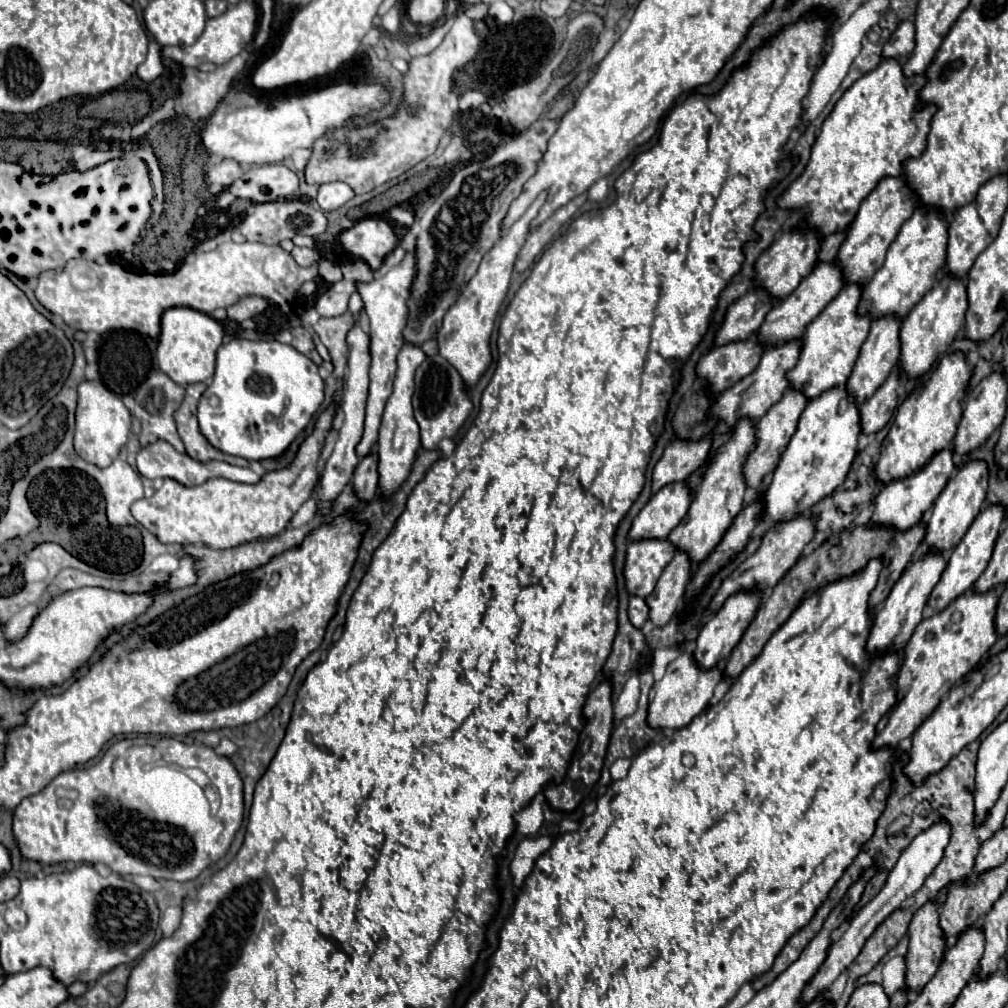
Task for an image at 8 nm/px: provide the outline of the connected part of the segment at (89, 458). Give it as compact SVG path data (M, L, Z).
M83 381L79 385L79 405L77 405L77 429L75 429L75 451L87 463L95 467L109 467L113 459L119 457L121 447L129 441L131 415L123 401L105 389L99 381Z

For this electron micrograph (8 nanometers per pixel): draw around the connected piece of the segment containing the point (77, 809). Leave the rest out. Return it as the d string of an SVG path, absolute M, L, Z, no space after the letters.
M153 735L152 738L124 739L113 743L97 765L65 771L41 793L23 799L13 813L13 835L23 857L39 863L105 863L119 875L151 875L157 879L191 881L197 879L207 865L227 853L241 821L243 781L227 757L215 755L215 751L205 745L187 745L172 737Z

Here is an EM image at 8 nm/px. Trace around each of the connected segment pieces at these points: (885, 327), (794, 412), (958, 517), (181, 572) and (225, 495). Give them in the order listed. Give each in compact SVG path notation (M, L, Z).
M873 319L869 337L861 347L859 359L847 381L847 389L855 395L857 403L863 403L865 399L869 399L883 385L883 381L895 369L895 365L899 363L899 355L901 355L899 333L901 333L901 323L897 323L897 319Z
M789 387L789 389L785 391L785 395L781 397L781 401L777 401L777 403L765 413L765 417L761 417L761 419L757 421L757 449L749 455L749 459L747 459L747 463L745 463L745 469L743 469L749 487L753 487L753 489L757 487L757 489L759 489L759 487L765 483L765 479L773 473L773 469L779 465L781 455L783 455L785 447L789 445L789 439L791 439L791 437L795 435L795 431L797 431L797 423L799 423L799 417L801 417L801 413L803 413L805 407L807 407L807 397L805 397L801 391Z
M971 459L957 471L957 475L947 483L943 493L939 495L939 499L933 507L933 513L927 521L925 541L929 543L931 549L951 551L961 541L961 537L965 535L965 531L969 529L969 525L973 523L973 519L981 513L981 509L985 505L987 487L989 487L989 467L985 461Z
M183 557L179 561L179 569L175 573L171 573L171 579L169 579L169 585L171 589L177 589L177 587L187 587L187 585L193 585L195 583L195 571L193 571L193 559L191 557Z
M333 407L319 415L313 435L303 441L291 467L271 471L257 485L245 485L215 477L197 487L183 487L173 479L165 479L163 485L153 493L153 497L139 499L137 503L133 503L131 515L161 543L203 543L211 549L235 549L251 541L275 537L287 527L297 509L309 499L317 483L315 465L331 425Z

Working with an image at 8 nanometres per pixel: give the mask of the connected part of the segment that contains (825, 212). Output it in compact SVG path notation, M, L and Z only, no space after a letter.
M895 57L883 59L875 71L865 73L861 79L857 79L843 93L831 115L825 119L821 133L817 135L815 145L811 149L809 165L805 167L801 177L789 185L789 189L779 197L777 203L787 209L805 211L805 225L809 229L817 229L821 237L835 231L843 231L853 221L853 215L857 215L857 207L861 205L865 195L869 195L869 191L873 191L873 187L877 187L883 177L901 175L905 161L923 153L925 137L929 133L931 119L937 111L933 103L921 105L919 101L919 91L925 87L925 83L927 75L907 77L903 73L903 63Z

